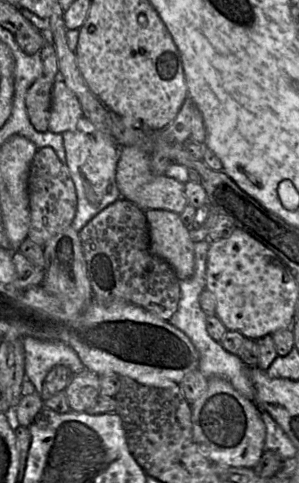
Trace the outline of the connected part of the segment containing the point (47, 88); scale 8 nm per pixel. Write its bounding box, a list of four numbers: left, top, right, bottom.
[25,75,55,132]

